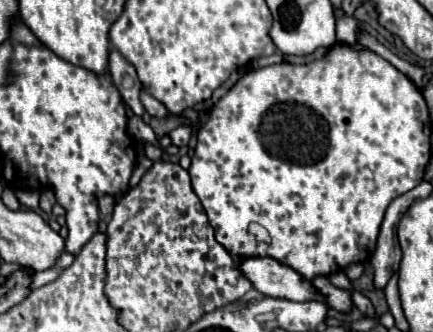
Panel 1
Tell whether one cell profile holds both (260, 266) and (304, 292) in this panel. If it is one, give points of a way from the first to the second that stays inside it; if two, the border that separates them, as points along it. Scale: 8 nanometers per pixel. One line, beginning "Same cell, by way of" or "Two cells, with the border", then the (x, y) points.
Same cell, by way of (272, 287)

